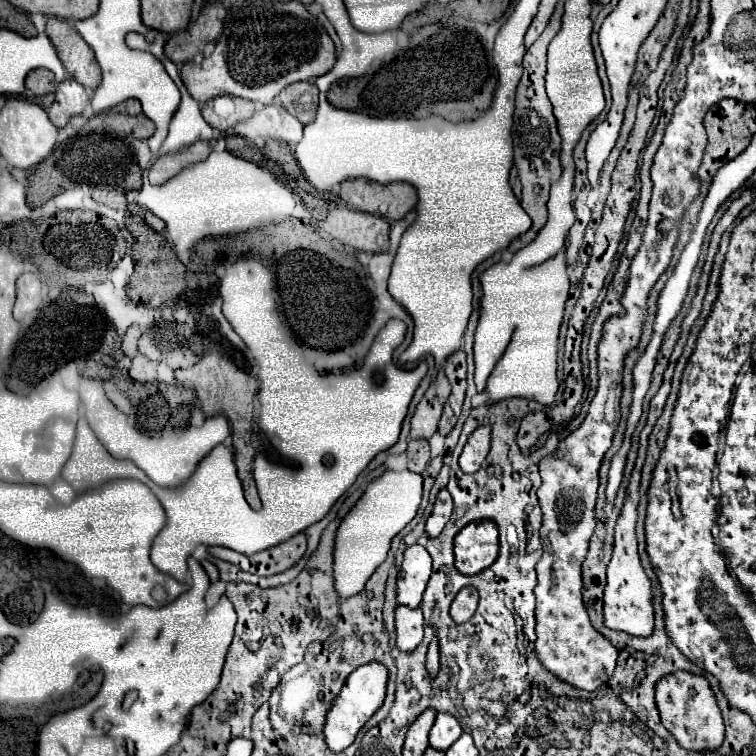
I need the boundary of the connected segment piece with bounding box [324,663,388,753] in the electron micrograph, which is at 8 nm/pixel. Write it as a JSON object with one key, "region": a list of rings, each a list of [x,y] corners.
{"region":[[[380,663],[360,665],[358,669],[354,669],[348,675],[342,691],[334,697],[332,707],[326,713],[324,739],[332,753],[340,753],[346,747],[350,747],[354,743],[354,737],[360,731],[360,727],[380,709],[380,705],[384,703],[384,697],[386,697],[386,679],[388,679],[388,671]]]}

